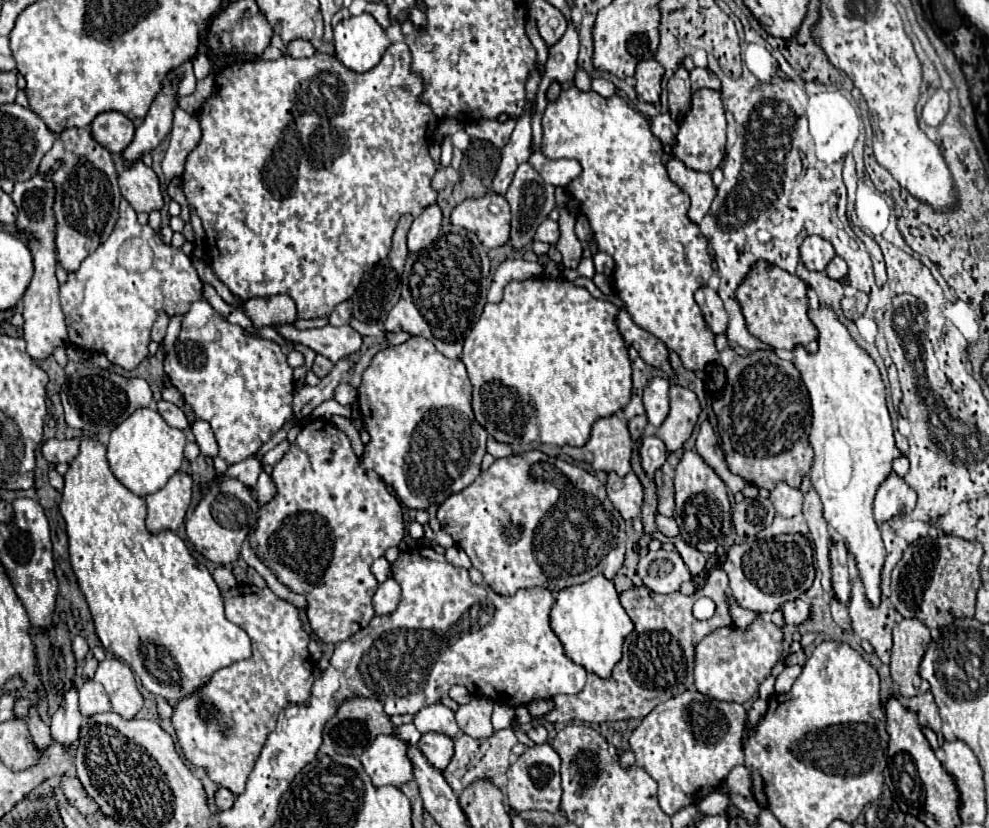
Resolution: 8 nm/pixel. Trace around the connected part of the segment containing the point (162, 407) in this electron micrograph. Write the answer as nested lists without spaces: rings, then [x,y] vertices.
[[[161,399],[161,401],[157,403],[157,411],[159,411],[159,415],[167,421],[169,427],[175,427],[175,429],[187,429],[187,427],[189,427],[189,421],[187,421],[185,413],[183,413],[177,405],[167,403],[167,401]]]

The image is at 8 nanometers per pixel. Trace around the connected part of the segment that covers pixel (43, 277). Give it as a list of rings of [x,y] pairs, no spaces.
[[[35,173],[29,181],[25,183],[15,183],[15,189],[11,193],[11,199],[17,207],[17,229],[29,233],[33,239],[25,239],[31,255],[33,255],[33,265],[35,273],[33,279],[23,295],[23,333],[27,341],[27,351],[33,359],[45,359],[53,353],[55,347],[65,345],[67,339],[67,325],[65,325],[65,315],[59,305],[59,283],[55,277],[55,267],[57,267],[57,247],[55,247],[55,183],[47,179],[47,173]]]

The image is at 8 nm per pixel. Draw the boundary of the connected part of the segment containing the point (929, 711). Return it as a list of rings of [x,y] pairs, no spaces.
[[[931,691],[907,699],[907,705],[909,705],[911,711],[917,713],[921,727],[931,727],[935,733],[941,731],[941,715],[939,715],[939,709],[937,709],[937,705],[933,701]]]

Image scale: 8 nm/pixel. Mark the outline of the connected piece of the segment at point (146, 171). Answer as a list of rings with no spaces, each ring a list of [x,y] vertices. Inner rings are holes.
[[[123,157],[115,161],[117,169],[117,179],[119,179],[119,189],[121,195],[129,201],[129,205],[139,213],[139,211],[153,211],[163,207],[163,195],[159,187],[159,179],[155,171],[141,161],[133,161],[131,167],[125,163]]]

